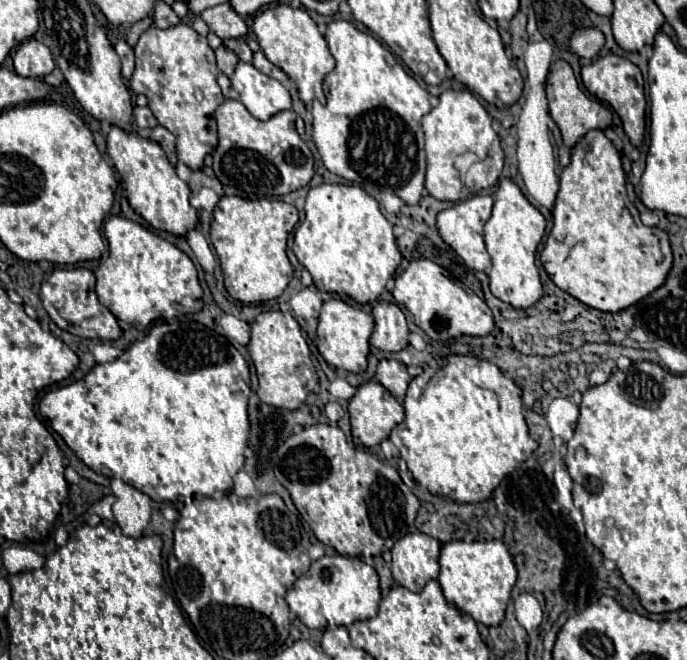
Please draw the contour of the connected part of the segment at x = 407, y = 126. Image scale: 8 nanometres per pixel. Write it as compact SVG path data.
M338 19L326 27L324 33L330 53L336 59L336 67L324 79L326 103L312 105L314 117L314 145L320 153L322 163L330 173L336 173L348 181L358 183L360 187L378 185L386 191L396 193L408 205L416 205L422 197L424 189L424 173L426 173L426 155L424 155L424 131L420 127L420 119L432 109L430 93L418 85L418 81L404 71L404 67L392 57L392 53L382 47L382 43L356 29L352 23Z

